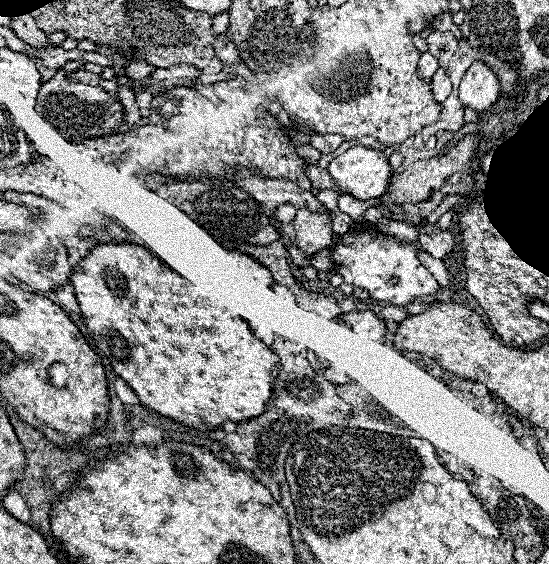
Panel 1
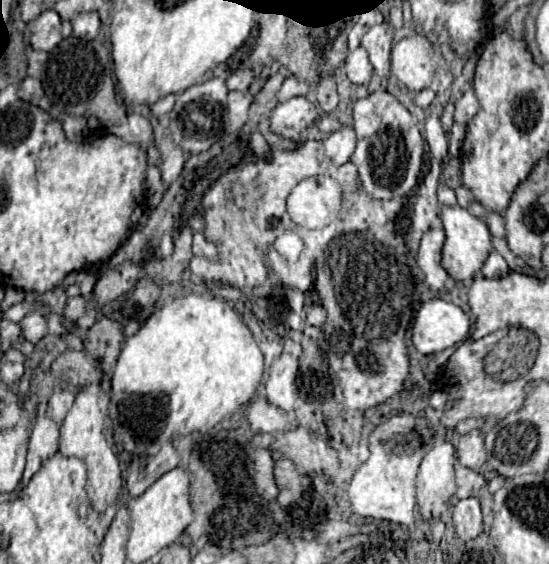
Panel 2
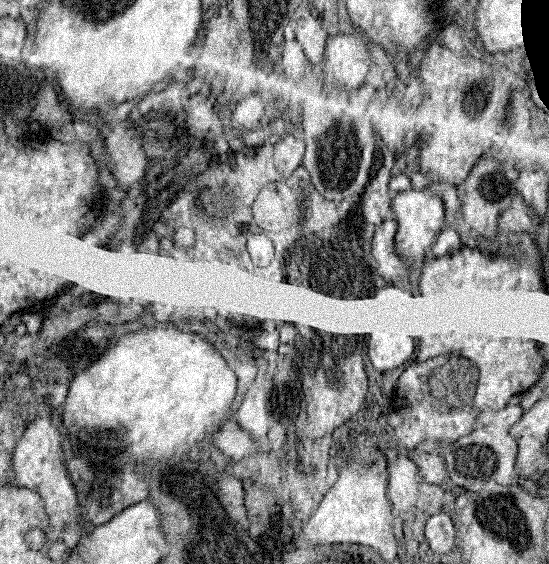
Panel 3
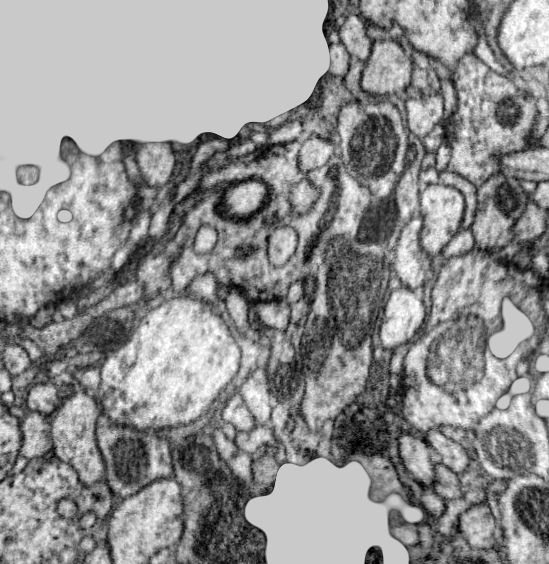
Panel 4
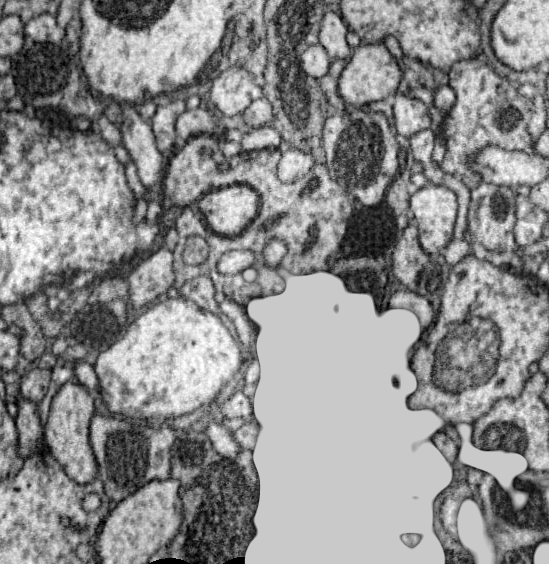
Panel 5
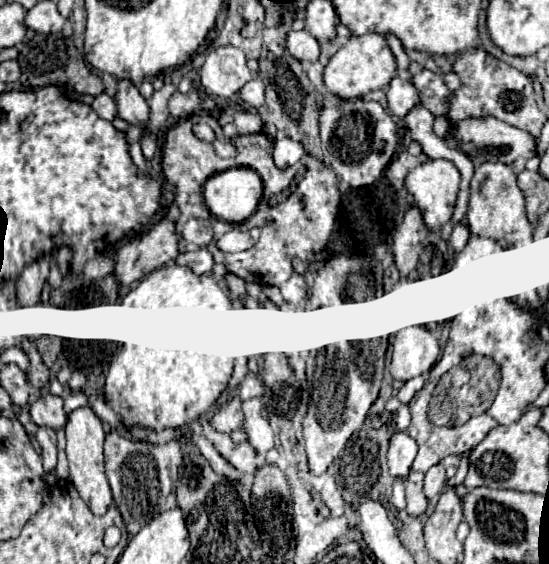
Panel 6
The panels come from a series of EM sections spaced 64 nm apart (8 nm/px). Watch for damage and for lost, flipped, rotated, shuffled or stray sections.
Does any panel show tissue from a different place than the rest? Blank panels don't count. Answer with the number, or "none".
1

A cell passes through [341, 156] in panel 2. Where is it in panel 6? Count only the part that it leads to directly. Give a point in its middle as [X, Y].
[286, 152]

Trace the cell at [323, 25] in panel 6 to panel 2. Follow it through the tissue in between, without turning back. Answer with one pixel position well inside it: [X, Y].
[380, 41]

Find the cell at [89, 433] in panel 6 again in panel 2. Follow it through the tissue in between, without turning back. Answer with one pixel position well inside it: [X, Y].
[82, 434]

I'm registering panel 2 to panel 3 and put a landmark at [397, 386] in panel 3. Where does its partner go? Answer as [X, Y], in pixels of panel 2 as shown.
[444, 366]

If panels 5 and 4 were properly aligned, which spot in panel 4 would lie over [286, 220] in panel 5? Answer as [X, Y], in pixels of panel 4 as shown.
[298, 212]

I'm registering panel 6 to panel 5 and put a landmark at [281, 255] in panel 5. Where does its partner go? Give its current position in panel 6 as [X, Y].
[281, 236]

